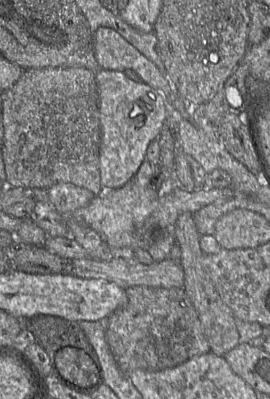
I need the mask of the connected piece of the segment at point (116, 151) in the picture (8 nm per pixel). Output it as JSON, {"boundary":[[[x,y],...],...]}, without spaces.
{"boundary":[[[100,68],[95,79],[101,127],[100,183],[104,190],[112,190],[122,187],[135,175],[146,159],[149,143],[160,137],[170,110],[161,92],[144,82],[133,81],[124,71]]]}

